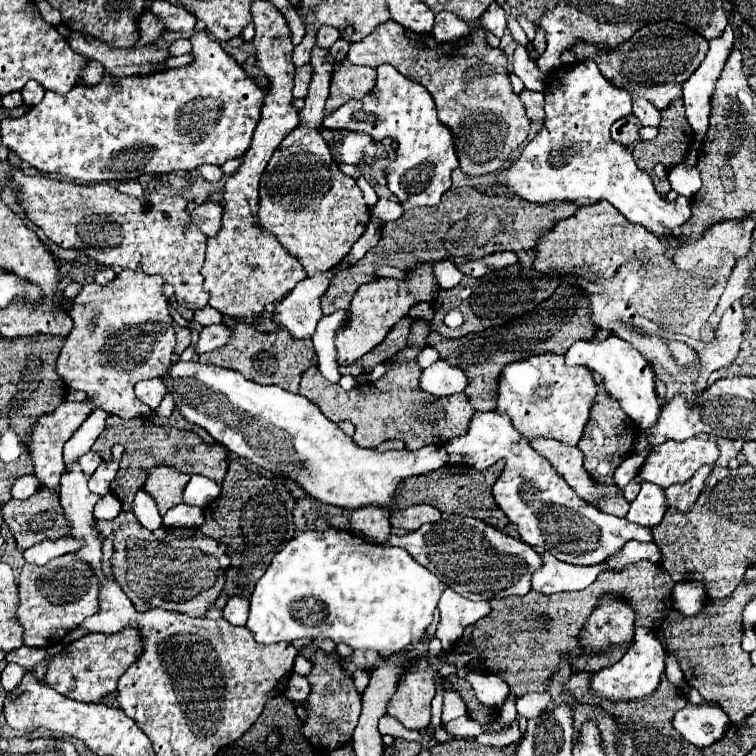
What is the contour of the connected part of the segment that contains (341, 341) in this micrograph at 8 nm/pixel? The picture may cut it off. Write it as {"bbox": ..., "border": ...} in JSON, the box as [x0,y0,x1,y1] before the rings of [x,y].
{"bbox":[336,263,438,365],"border":[[[418,263],[412,269],[406,271],[404,279],[374,279],[368,285],[362,285],[348,309],[348,319],[346,323],[336,331],[336,361],[338,365],[352,365],[354,361],[360,359],[360,355],[368,353],[370,349],[374,349],[378,343],[382,343],[382,339],[388,335],[388,331],[402,319],[408,315],[408,311],[422,303],[428,301],[432,303],[438,297],[438,283],[432,275],[432,267],[434,263]]]}

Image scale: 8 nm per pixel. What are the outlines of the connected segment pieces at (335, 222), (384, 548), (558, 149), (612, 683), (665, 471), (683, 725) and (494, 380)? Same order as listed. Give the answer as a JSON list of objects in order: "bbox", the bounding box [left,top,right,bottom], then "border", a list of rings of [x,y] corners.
[{"bbox":[260,45,370,277],"border":[[[314,45],[310,65],[314,75],[306,105],[300,111],[300,125],[278,145],[260,181],[260,223],[264,229],[272,231],[300,263],[304,263],[308,277],[336,267],[370,223],[370,211],[356,179],[338,169],[338,163],[332,159],[332,153],[318,131],[328,99],[334,57],[328,49]]]},{"bbox":[246,529,446,651],"border":[[[346,529],[304,531],[298,533],[270,563],[264,577],[256,583],[250,597],[250,617],[246,627],[258,643],[294,641],[302,637],[328,637],[334,643],[346,643],[352,649],[392,651],[420,641],[424,629],[432,623],[434,609],[446,585],[422,567],[400,547],[366,543]]]},{"bbox":[498,59,690,249],"border":[[[594,59],[576,61],[574,65],[558,67],[546,77],[544,111],[542,129],[508,171],[502,171],[498,183],[532,203],[604,199],[626,219],[644,225],[676,249],[674,231],[690,219],[690,199],[682,195],[676,201],[660,197],[652,187],[652,179],[636,167],[632,153],[610,137],[612,123],[632,113],[630,93],[610,83]]]},{"bbox":[590,627,666,701],"border":[[[636,627],[634,643],[630,651],[616,665],[602,669],[598,673],[592,673],[590,689],[592,693],[602,695],[604,699],[610,699],[610,701],[628,701],[628,699],[646,697],[658,687],[658,681],[664,671],[664,657],[666,657],[666,651],[662,643],[658,641],[656,633],[648,627]]]},{"bbox":[640,437,720,489],"border":[[[692,437],[684,443],[664,443],[664,445],[658,445],[650,451],[642,471],[640,471],[640,477],[642,481],[648,481],[648,483],[654,483],[662,489],[674,485],[674,483],[686,483],[692,479],[692,475],[702,467],[702,465],[714,465],[716,459],[720,457],[720,449],[718,449],[718,443],[712,441],[712,439],[702,439],[702,437]]]},{"bbox":[672,701,730,747],"border":[[[706,701],[702,705],[688,703],[682,711],[676,713],[672,725],[696,747],[708,747],[724,737],[730,719],[720,705]]]},{"bbox":[428,281,596,411],"border":[[[562,281],[560,287],[550,295],[544,303],[536,305],[528,315],[498,327],[488,327],[480,333],[470,333],[458,339],[448,339],[438,333],[428,335],[428,345],[438,349],[442,359],[456,363],[466,371],[470,383],[466,387],[468,399],[472,399],[472,407],[478,411],[494,411],[498,397],[498,381],[500,371],[512,363],[528,359],[530,355],[544,353],[560,353],[568,351],[568,347],[576,341],[592,341],[596,335],[596,325],[590,319],[590,301],[584,289],[576,289],[572,281]]]}]

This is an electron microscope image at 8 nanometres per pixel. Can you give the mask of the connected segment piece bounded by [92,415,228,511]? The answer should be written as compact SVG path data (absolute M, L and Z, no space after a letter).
M110 415L106 419L106 429L96 439L92 449L104 461L110 461L112 459L110 447L114 443L124 445L124 457L120 461L120 471L118 471L116 479L110 483L110 491L122 501L124 511L132 511L134 495L142 489L144 471L148 471L148 467L152 467L152 463L168 463L168 467L176 467L178 471L188 471L194 475L204 475L216 483L222 483L226 469L228 469L228 453L224 447L220 447L220 443L208 445L192 431L180 431L180 429L170 429L164 425L154 425L144 417L128 421L128 419L120 419L120 417Z

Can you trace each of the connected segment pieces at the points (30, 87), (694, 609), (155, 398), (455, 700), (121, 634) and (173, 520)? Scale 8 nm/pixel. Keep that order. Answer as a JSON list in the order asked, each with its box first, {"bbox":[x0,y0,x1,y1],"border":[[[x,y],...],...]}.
[{"bbox":[22,81,44,107],"border":[[[28,81],[26,83],[26,87],[22,89],[22,97],[24,97],[24,103],[28,105],[28,107],[32,107],[32,105],[36,105],[42,97],[44,97],[44,87],[38,83],[38,81]]]},{"bbox":[672,581,706,617],"border":[[[678,581],[674,585],[674,591],[672,591],[674,607],[688,617],[696,615],[700,611],[700,607],[704,607],[704,599],[706,599],[706,591],[704,591],[702,583]]]},{"bbox":[136,379,168,409],"border":[[[148,379],[148,381],[140,381],[136,385],[138,399],[144,401],[150,409],[156,409],[166,393],[168,393],[168,389],[166,389],[164,381],[160,381],[160,379]]]},{"bbox":[440,675,467,722],"border":[[[440,675],[440,687],[444,691],[444,701],[442,708],[442,722],[449,722],[452,719],[456,719],[467,714],[466,705],[460,697],[460,693],[456,693],[454,689],[449,688],[446,683],[446,677]]]},{"bbox":[46,627,142,703],"border":[[[124,627],[124,631],[118,631],[114,635],[90,633],[88,637],[66,645],[62,653],[52,659],[48,665],[46,681],[54,691],[74,701],[98,703],[104,695],[116,691],[118,679],[142,655],[142,651],[142,635],[136,627]]]},{"bbox":[164,505,204,527],"border":[[[176,505],[172,511],[164,515],[166,527],[200,527],[204,523],[204,515],[200,507],[194,505]]]}]

